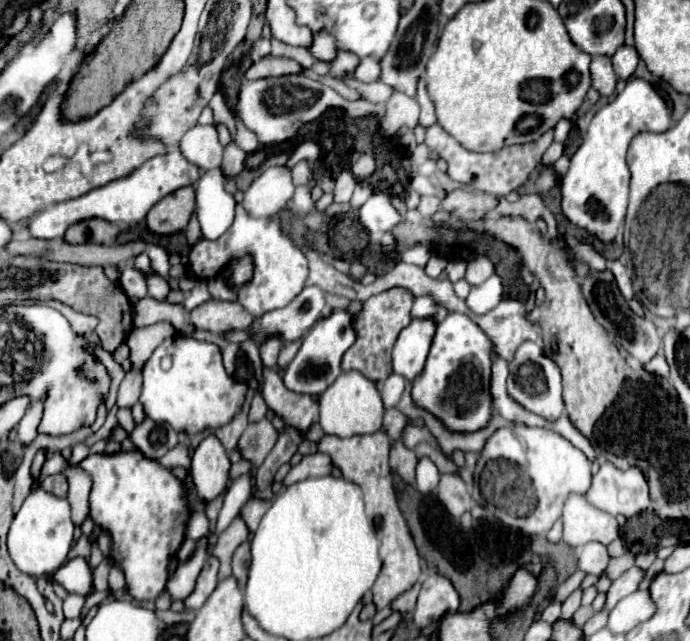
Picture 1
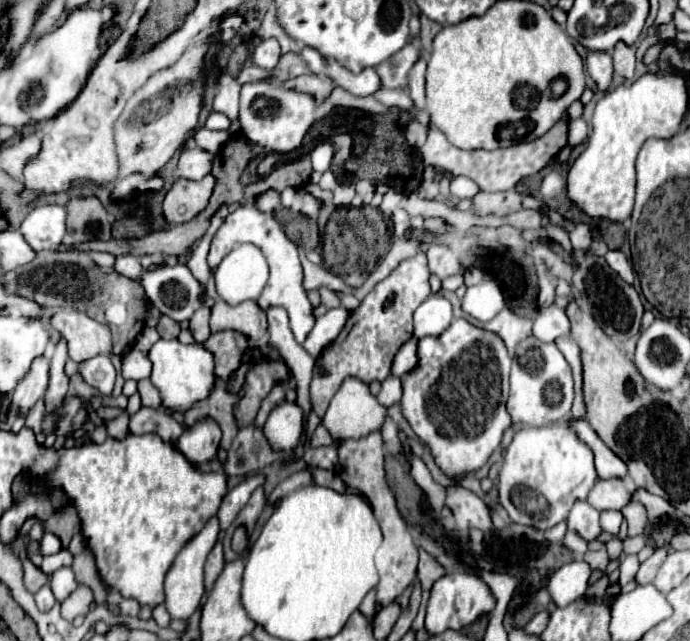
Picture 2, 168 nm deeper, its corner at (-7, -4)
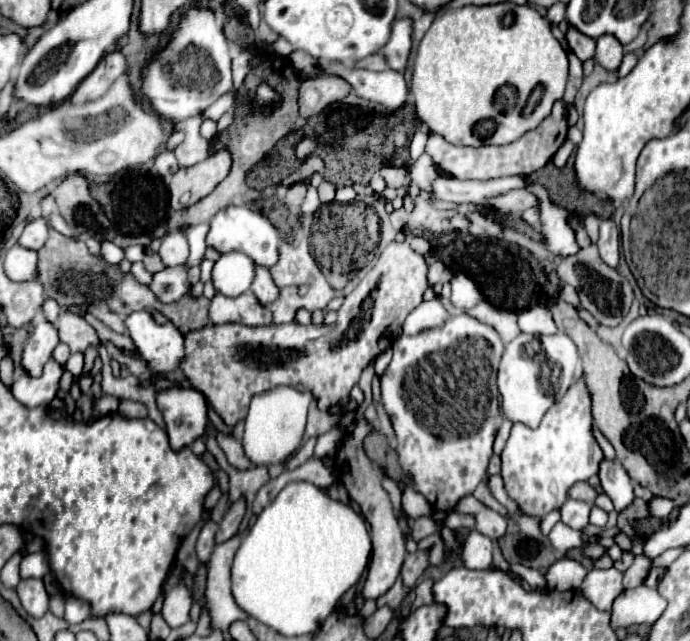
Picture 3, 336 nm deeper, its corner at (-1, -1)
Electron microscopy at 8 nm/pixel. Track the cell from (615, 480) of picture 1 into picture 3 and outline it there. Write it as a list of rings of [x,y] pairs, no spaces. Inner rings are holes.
[[[577,482],[569,488],[569,498],[575,498],[575,500],[585,500],[585,502],[593,502],[595,496],[597,496],[597,490],[593,490],[589,486],[589,482]]]

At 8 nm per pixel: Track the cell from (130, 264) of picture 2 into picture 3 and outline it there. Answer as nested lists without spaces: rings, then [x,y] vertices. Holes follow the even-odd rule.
[[[109,240],[101,242],[101,256],[109,262],[109,264],[119,264],[123,260],[123,250],[119,246],[115,246]]]

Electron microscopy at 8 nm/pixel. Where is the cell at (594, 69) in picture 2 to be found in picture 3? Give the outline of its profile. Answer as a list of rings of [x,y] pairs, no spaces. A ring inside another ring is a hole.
[[[567,26],[567,32],[565,32],[565,38],[567,38],[567,44],[571,46],[571,50],[575,52],[575,56],[585,62],[587,58],[595,56],[595,40],[581,34],[575,26]]]

